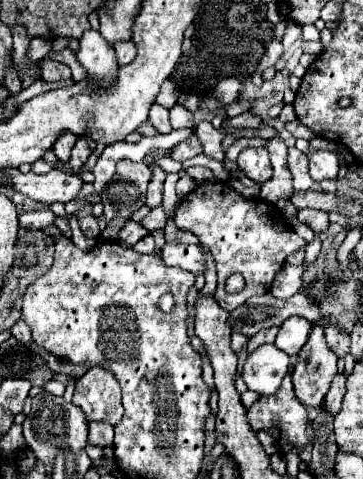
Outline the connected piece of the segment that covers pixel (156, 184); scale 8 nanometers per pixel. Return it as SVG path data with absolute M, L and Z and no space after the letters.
M153 164L153 178L149 182L149 188L147 188L147 200L145 204L149 208L155 208L161 204L163 200L163 180L165 180L165 172Z

